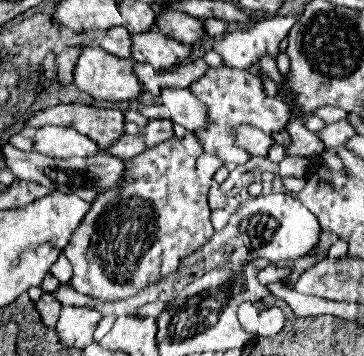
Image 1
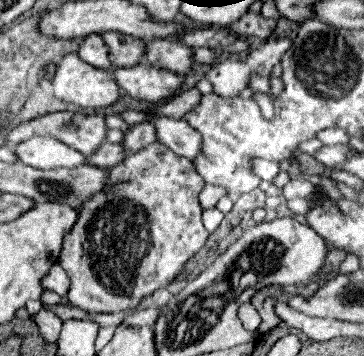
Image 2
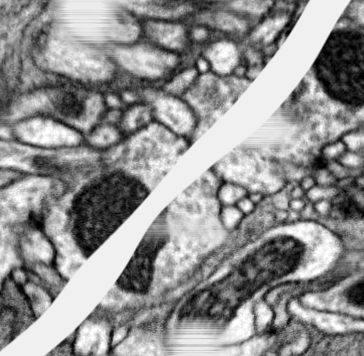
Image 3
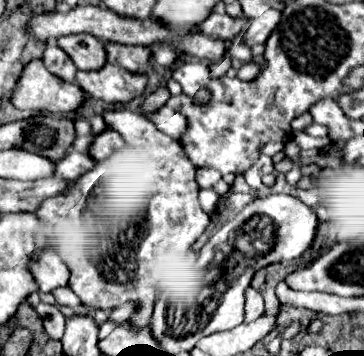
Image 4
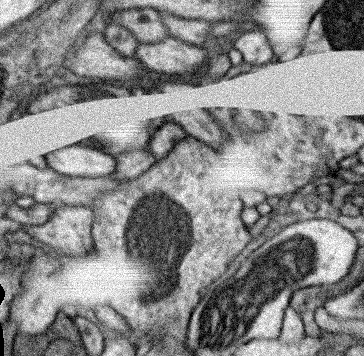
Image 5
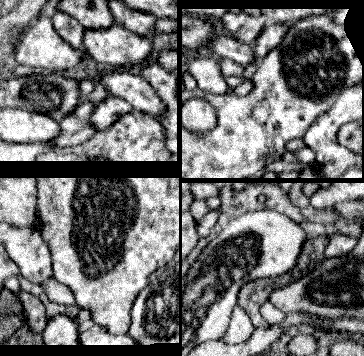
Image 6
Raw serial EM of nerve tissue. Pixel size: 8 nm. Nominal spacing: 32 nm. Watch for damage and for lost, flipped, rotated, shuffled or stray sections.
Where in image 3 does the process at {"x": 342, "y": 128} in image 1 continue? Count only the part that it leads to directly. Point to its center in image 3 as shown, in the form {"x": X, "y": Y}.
{"x": 350, "y": 159}

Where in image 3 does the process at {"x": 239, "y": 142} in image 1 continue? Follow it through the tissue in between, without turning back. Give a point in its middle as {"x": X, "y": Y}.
{"x": 293, "y": 173}

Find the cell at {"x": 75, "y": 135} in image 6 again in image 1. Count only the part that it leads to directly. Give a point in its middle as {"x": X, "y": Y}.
{"x": 130, "y": 147}

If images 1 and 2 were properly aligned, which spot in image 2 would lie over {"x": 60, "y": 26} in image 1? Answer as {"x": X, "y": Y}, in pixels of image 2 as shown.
{"x": 40, "y": 38}

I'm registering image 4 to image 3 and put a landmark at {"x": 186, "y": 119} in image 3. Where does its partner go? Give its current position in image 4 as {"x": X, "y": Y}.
{"x": 179, "y": 122}

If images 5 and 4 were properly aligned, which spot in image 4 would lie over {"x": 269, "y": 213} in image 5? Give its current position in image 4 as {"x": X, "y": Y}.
{"x": 226, "y": 193}

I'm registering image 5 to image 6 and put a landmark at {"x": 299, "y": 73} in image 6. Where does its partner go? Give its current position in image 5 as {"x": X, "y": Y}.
{"x": 344, "y": 34}

